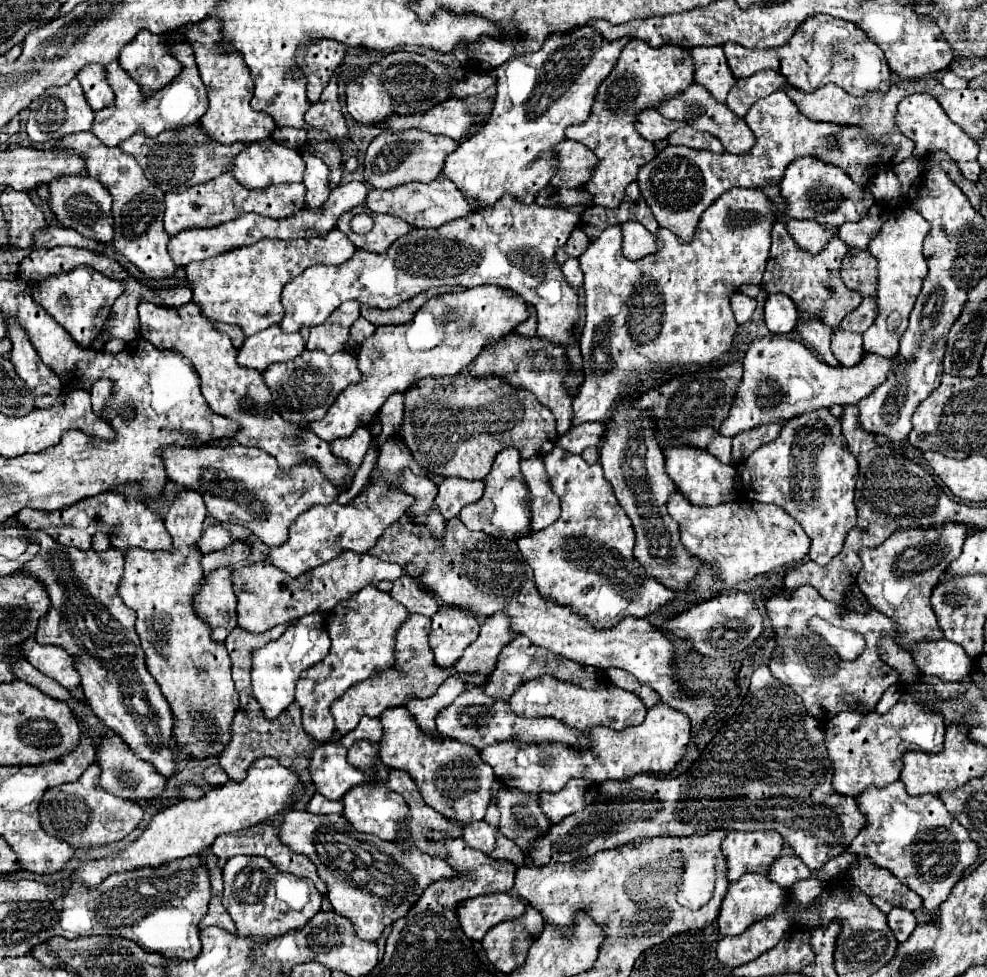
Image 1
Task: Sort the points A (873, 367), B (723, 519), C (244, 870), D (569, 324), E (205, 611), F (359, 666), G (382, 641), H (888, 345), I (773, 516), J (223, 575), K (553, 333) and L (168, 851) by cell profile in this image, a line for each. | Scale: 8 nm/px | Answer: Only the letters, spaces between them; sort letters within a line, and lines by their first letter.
A
B I
C
D K
E J
F G
H
L

